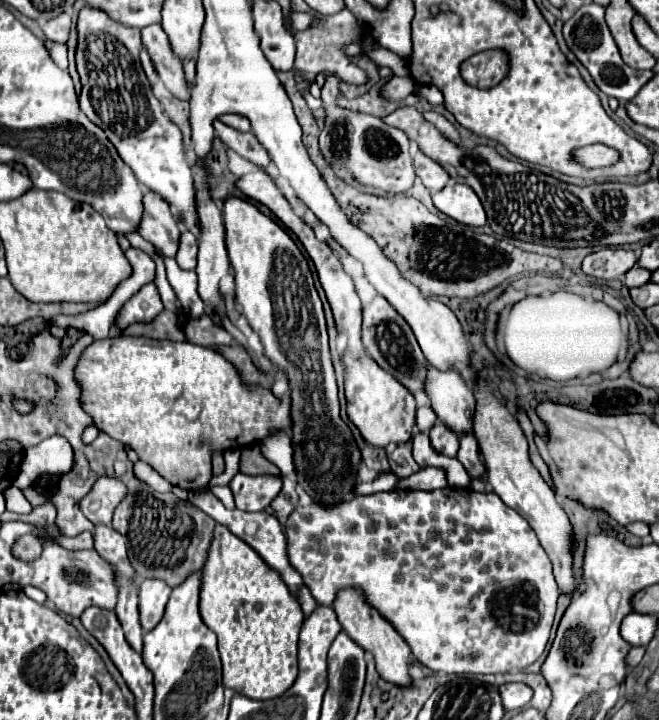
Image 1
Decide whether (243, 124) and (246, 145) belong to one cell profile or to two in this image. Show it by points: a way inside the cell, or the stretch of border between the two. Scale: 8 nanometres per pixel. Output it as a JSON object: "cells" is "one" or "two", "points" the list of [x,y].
{"cells":"two","points":[[218,119],[227,126],[234,127],[234,130],[239,130],[245,133],[251,131]]}

